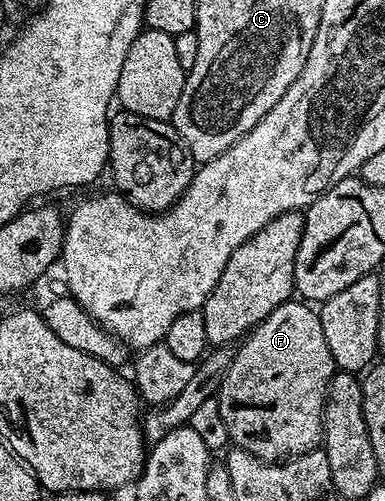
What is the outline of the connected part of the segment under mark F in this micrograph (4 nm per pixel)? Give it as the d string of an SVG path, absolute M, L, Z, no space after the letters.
M295 302L277 305L277 309L273 309L273 313L262 319L238 344L239 351L237 347L232 354L217 396L219 419L232 439L230 442L264 461L286 461L314 451L322 444L323 406L327 404L327 390L337 370L333 353L329 353L329 344L325 341L325 332L321 330L318 310L306 302Z

